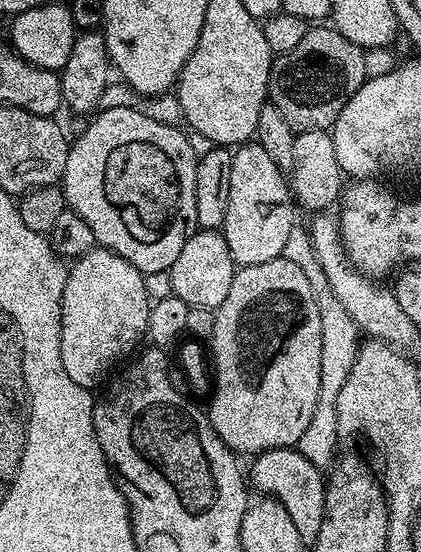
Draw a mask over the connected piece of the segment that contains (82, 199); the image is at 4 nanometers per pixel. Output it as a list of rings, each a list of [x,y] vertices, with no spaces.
[[[128,107],[102,109],[94,118],[96,118],[95,121],[78,138],[75,139],[74,137],[70,145],[67,166],[64,167],[60,180],[65,204],[73,209],[76,215],[80,215],[80,219],[84,219],[84,223],[88,223],[88,227],[92,227],[94,240],[101,248],[111,249],[116,255],[128,259],[128,263],[132,263],[132,267],[136,267],[143,275],[152,271],[169,271],[172,263],[176,263],[176,255],[180,255],[184,243],[190,238],[190,234],[198,229],[198,220],[196,219],[196,167],[198,166],[198,157],[190,145],[189,136],[185,132],[182,134],[183,130],[179,126],[156,123],[156,119],[148,119],[148,115],[144,115],[140,110],[129,109]]]

